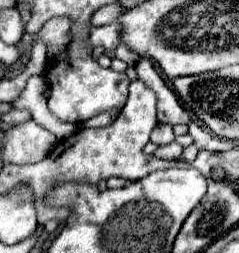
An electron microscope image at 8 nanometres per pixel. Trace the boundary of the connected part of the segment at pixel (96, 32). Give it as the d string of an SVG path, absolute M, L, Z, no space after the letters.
M110 24L100 27L92 27L88 44L94 46L104 46L108 52L116 50L120 44L120 26L119 24Z

